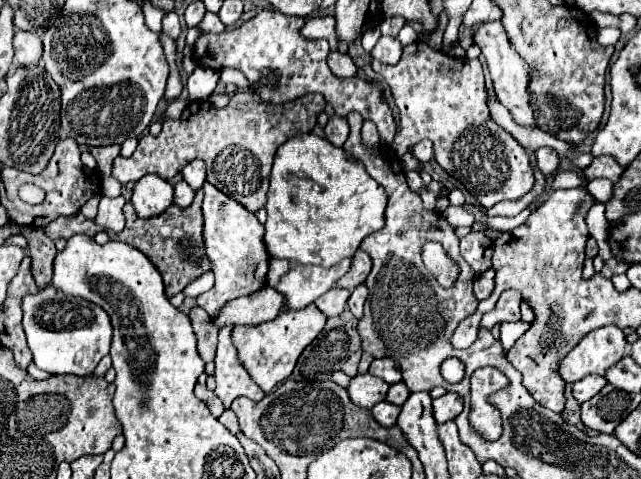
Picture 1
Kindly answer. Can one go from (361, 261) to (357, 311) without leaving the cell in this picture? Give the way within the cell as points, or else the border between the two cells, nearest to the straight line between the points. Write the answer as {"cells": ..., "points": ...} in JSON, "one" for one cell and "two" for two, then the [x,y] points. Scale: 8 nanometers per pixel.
{"cells":"two","points":[[352,291],[357,286],[360,286],[361,284],[365,283]]}

